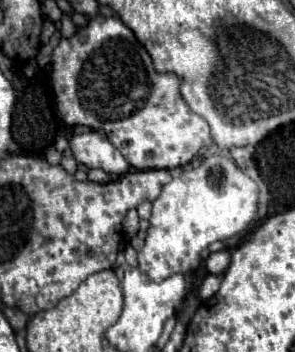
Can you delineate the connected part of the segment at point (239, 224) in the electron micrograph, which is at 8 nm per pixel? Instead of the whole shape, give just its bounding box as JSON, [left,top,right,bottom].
[138,155,258,281]

